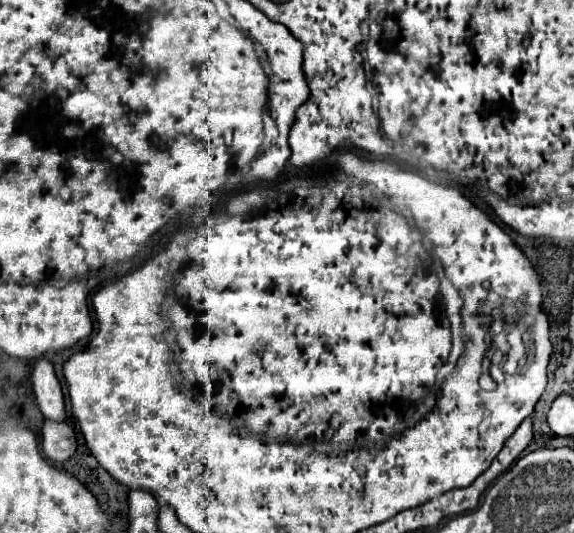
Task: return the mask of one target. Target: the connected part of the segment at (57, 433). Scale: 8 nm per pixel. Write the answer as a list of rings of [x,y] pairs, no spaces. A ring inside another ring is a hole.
[[[46,420],[42,428],[42,448],[48,460],[66,462],[76,452],[76,432],[68,424]]]

